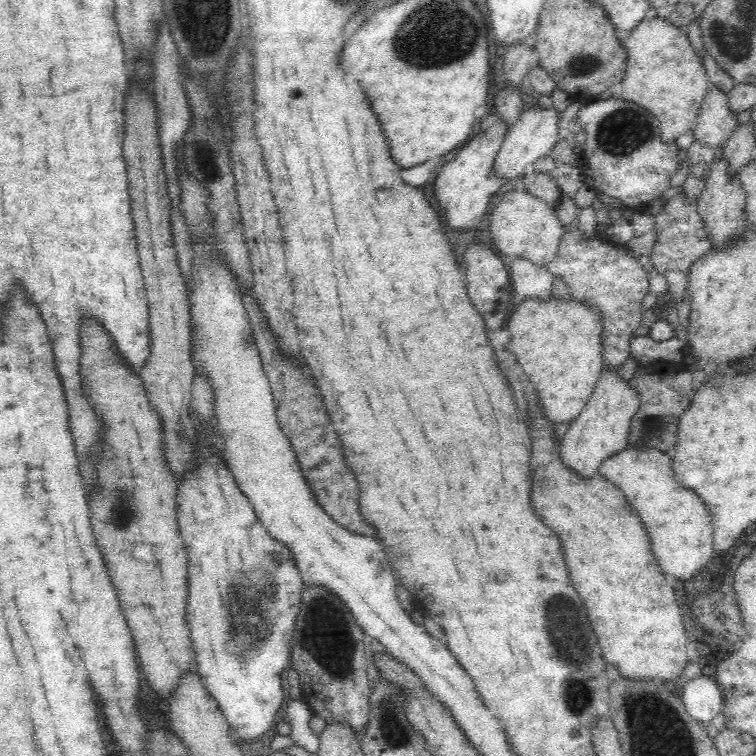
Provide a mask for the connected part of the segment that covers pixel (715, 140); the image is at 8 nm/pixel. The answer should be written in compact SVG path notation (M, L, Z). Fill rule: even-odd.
M711 85L693 126L695 140L708 143L712 149L723 148L737 125L737 116L728 107L728 95L716 85Z

